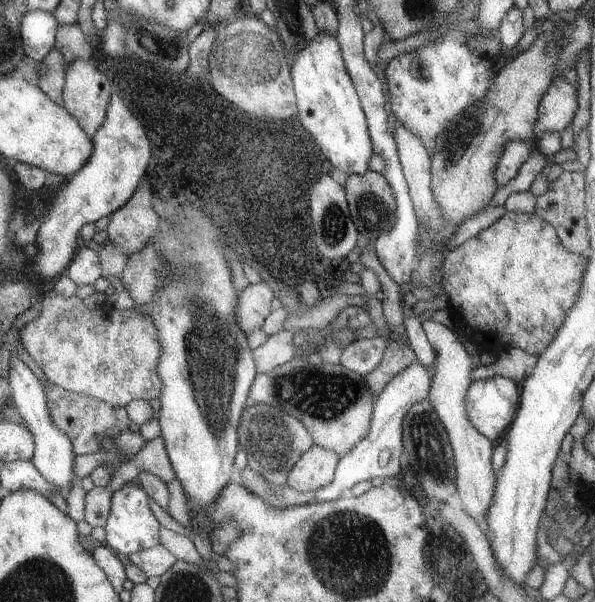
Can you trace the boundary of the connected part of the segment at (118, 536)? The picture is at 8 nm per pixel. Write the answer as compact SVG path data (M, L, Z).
M129 483L124 484L120 490L112 492L110 514L103 528L106 531L104 543L122 556L132 556L161 542L160 534L158 534L160 524L150 510L148 496L142 492L141 488Z

